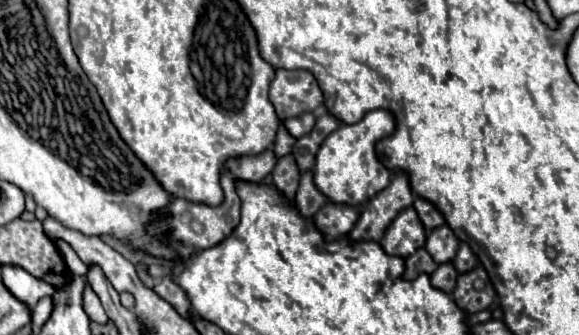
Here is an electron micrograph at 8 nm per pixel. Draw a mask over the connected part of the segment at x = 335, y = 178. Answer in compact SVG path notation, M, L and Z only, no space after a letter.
M372 110L356 124L342 124L322 142L316 164L314 164L314 182L320 192L324 192L332 202L340 204L362 204L370 200L380 190L390 184L392 172L378 160L376 144L394 132L394 116L388 110Z

